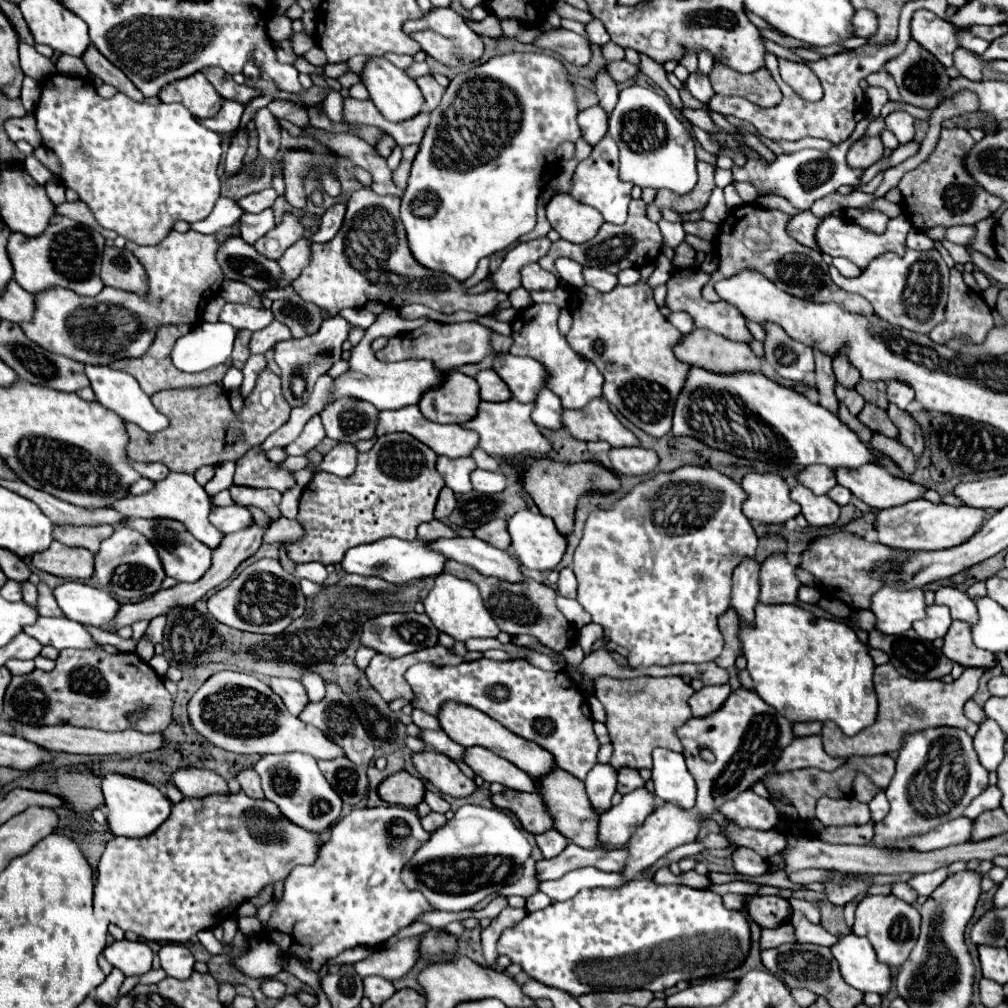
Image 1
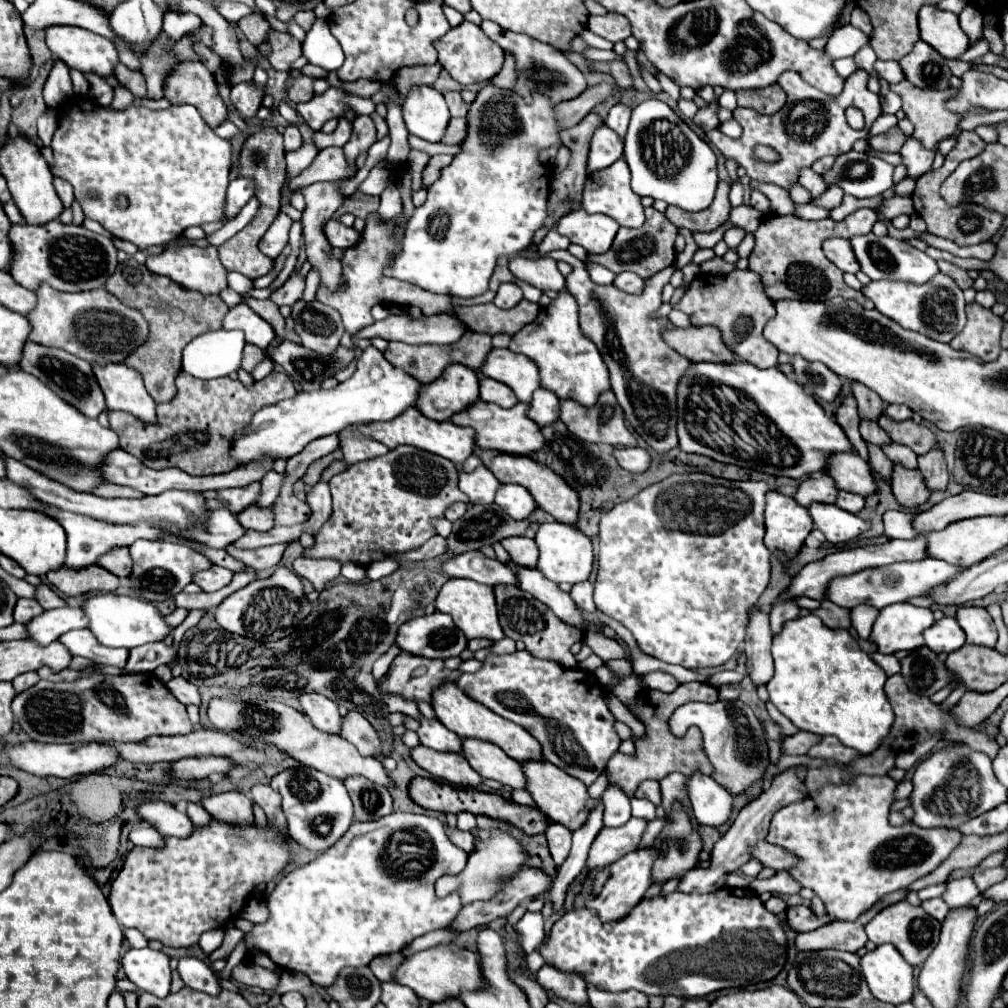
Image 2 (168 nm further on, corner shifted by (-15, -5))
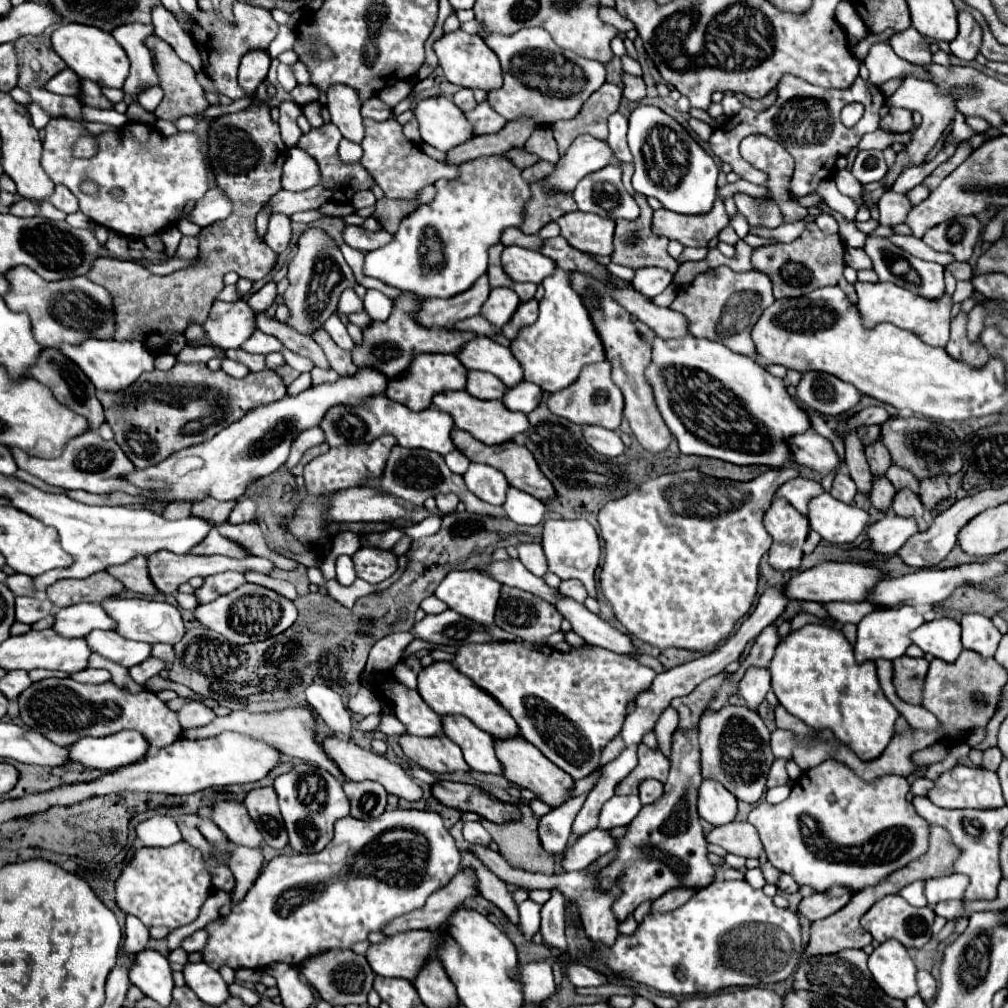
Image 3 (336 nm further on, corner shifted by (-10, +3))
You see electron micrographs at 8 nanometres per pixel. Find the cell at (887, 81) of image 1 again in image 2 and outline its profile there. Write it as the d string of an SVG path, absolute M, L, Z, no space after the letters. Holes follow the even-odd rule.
M901 80L897 84L891 84L889 86L893 92L901 94L903 98L903 112L907 114L907 118L913 122L915 126L915 132L913 136L917 140L921 140L925 144L925 148L931 148L935 150L937 144L943 140L943 138L949 138L957 132L957 126L963 118L971 116L971 114L989 114L993 110L969 110L967 114L951 114L951 110L947 110L947 98L953 98L957 94L957 88L947 88L947 90L923 90L923 88L917 88L913 86L909 80Z

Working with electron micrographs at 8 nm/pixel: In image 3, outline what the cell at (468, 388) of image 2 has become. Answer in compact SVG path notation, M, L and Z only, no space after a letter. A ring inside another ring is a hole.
M418 354L416 362L410 364L408 374L402 374L394 380L388 380L386 396L390 400L396 400L410 410L426 410L432 406L432 396L444 390L464 390L466 386L466 368L460 364L460 360L454 354Z

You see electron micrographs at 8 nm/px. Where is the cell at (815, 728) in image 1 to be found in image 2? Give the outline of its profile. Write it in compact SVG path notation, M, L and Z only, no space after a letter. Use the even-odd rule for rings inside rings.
M799 730L797 734L785 738L785 742L783 742L783 752L785 752L785 754L793 754L793 756L803 756L803 754L809 752L811 746L815 746L815 742L819 742L819 738L821 738L821 736L817 736L817 734L801 732L801 730Z

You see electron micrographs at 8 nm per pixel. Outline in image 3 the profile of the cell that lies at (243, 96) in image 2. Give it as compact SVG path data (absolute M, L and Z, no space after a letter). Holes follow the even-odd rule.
M250 50L242 62L240 62L240 72L238 72L238 84L246 92L254 92L258 84L266 78L268 68L270 68L270 54L266 50Z

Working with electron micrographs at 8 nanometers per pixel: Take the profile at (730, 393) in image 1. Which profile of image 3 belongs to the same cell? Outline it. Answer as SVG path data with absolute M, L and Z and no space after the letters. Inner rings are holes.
M686 334L686 338L664 340L664 338L656 336L654 342L652 342L652 362L650 362L648 370L646 370L646 380L650 382L650 388L654 390L654 400L656 400L658 412L662 414L662 418L664 418L666 426L670 428L670 432L676 436L682 454L696 454L696 456L704 456L704 458L718 458L718 460L724 460L724 462L730 462L730 464L736 464L736 466L764 464L764 466L780 468L786 460L792 458L792 454L788 450L788 444L786 444L788 438L794 436L794 434L806 432L810 428L808 414L802 408L798 408L798 404L794 402L794 398L788 394L788 390L784 386L784 380L772 376L768 370L764 370L752 358L742 356L742 354L734 354L732 350L726 350L726 346L722 346L720 342L714 342L714 340L708 340L708 338L694 338L692 334Z

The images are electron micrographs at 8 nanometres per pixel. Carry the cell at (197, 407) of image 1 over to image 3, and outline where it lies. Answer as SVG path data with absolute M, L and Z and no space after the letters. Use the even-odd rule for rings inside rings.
M176 362L168 372L146 372L134 386L130 386L130 390L120 390L114 394L96 390L96 398L104 406L106 422L114 432L116 444L136 468L154 466L182 448L206 442L218 430L238 422L246 410L254 410L254 406L262 406L266 402L276 402L284 396L286 386L272 370L252 372L238 380L222 370L212 372L202 362Z

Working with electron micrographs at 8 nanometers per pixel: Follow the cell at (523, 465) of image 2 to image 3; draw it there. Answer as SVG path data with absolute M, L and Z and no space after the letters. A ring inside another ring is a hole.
M454 428L450 436L452 436L454 446L456 446L470 462L488 464L488 466L500 470L500 472L508 478L508 482L510 482L512 488L518 488L518 490L522 490L522 492L528 492L528 494L532 494L534 498L538 498L538 500L542 500L542 502L544 502L546 498L554 498L556 492L554 492L550 480L540 472L540 468L538 468L538 464L536 464L536 460L534 460L534 456L532 456L532 452L530 452L526 446L518 446L516 442L504 442L504 444L498 444L498 446L486 446L486 444L478 442L472 434L466 434L466 432L458 430L458 428Z

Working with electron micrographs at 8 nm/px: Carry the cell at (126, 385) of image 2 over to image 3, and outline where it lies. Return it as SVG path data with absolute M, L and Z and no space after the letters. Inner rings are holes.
M88 338L86 342L80 342L80 344L64 344L62 342L62 346L56 346L56 348L66 358L70 358L74 364L78 364L78 368L88 376L88 380L98 390L114 390L114 392L124 390L124 388L132 386L144 370L154 370L154 356L138 340L118 342L118 340Z

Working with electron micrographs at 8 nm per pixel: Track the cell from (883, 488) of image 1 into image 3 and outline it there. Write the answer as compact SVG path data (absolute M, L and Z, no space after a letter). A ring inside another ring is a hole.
M806 430L806 434L798 434L798 438L790 438L790 452L800 466L808 466L816 472L830 472L838 468L840 460L834 452L830 440L816 434L814 430Z

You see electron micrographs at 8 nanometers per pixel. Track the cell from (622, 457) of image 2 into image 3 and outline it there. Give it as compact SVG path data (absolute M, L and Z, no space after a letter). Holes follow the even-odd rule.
M584 426L582 434L584 434L584 440L588 442L588 446L592 446L598 454L604 454L608 458L620 456L626 450L618 432L608 430L604 426Z

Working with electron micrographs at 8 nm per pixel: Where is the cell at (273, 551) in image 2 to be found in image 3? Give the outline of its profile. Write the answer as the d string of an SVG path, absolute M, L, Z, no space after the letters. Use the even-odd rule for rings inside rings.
M216 528L210 530L210 534L204 538L204 542L194 546L194 550L190 550L190 552L198 554L198 556L212 556L212 554L230 556L230 558L244 558L244 556L248 556L248 552L242 546L238 546L236 542L232 542L228 538L222 538Z

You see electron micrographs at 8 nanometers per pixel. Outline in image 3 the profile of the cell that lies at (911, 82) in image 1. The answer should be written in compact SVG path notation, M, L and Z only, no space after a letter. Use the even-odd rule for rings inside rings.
M906 28L902 32L896 32L890 38L890 46L894 48L894 52L916 64L916 66L926 66L932 62L932 52L930 52L930 44L924 40L924 36L916 30L916 28Z

